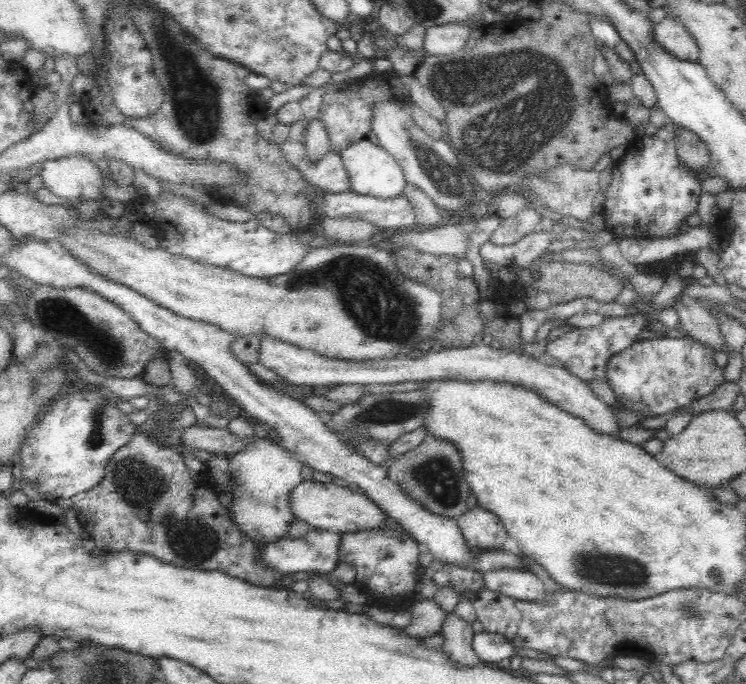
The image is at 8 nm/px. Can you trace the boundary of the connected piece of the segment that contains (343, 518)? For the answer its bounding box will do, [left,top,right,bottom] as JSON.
[290,481,387,533]

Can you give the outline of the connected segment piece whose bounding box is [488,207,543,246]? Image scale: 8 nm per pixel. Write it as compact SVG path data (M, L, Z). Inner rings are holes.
M524 207L513 217L501 218L499 225L489 236L488 240L496 245L511 245L520 238L537 230L542 215L534 207Z

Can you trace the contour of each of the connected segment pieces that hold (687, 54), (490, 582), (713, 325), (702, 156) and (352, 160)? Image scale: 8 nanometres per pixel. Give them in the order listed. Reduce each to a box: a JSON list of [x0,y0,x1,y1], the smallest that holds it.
[[652,15,699,61],[483,569,546,601],[674,294,730,352],[673,126,710,173],[340,140,408,198]]

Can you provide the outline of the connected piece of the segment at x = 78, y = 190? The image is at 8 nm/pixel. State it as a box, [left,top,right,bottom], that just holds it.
[40,156,106,203]

